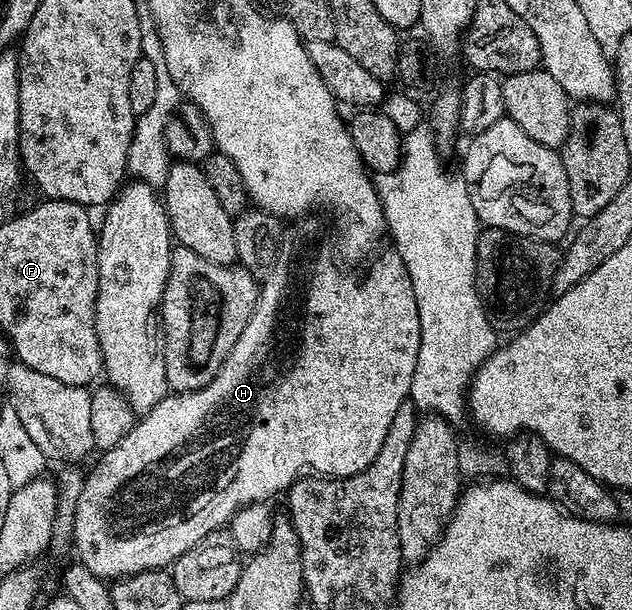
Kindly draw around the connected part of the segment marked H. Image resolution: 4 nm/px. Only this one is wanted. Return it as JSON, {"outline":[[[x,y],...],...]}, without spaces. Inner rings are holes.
{"outline":[[[310,214],[305,218],[295,219],[291,223],[294,225],[291,228],[289,225],[283,231],[282,240],[278,243],[276,262],[266,273],[258,289],[258,301],[252,318],[248,318],[244,334],[236,338],[236,346],[232,346],[216,378],[212,378],[208,386],[195,392],[167,394],[160,403],[152,406],[150,412],[135,422],[132,430],[128,430],[128,434],[124,434],[124,438],[120,438],[116,446],[105,449],[99,455],[102,457],[91,472],[85,473],[84,490],[76,506],[72,548],[76,556],[78,552],[77,559],[100,579],[117,582],[124,576],[169,569],[180,558],[180,554],[192,550],[192,546],[196,546],[200,538],[204,538],[210,532],[225,529],[239,508],[273,501],[273,496],[278,496],[281,492],[283,495],[303,473],[317,474],[322,478],[351,476],[364,470],[374,461],[376,454],[380,454],[384,438],[388,438],[388,430],[396,418],[396,410],[400,410],[402,403],[409,397],[412,374],[416,374],[416,358],[420,354],[420,314],[416,310],[412,278],[400,254],[393,250],[379,251],[369,261],[371,264],[366,276],[360,277],[359,280],[346,272],[341,272],[334,261],[332,236],[326,233],[325,226],[317,218],[319,219],[317,215]]]}

